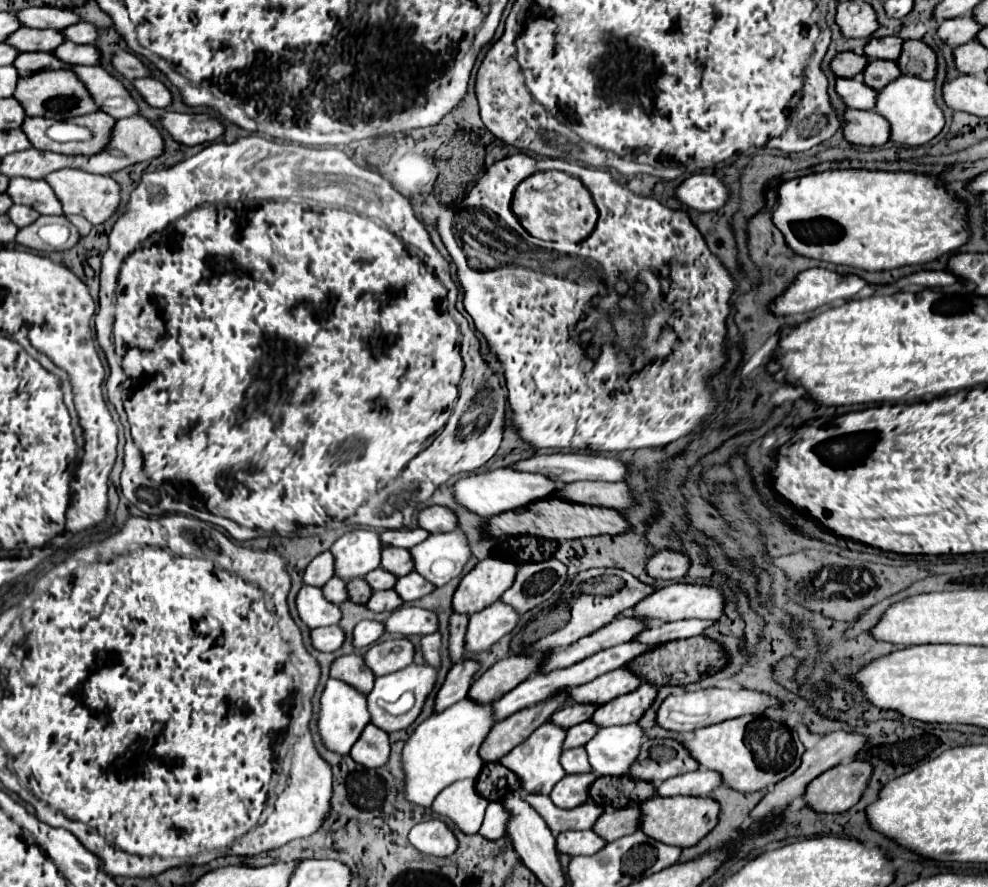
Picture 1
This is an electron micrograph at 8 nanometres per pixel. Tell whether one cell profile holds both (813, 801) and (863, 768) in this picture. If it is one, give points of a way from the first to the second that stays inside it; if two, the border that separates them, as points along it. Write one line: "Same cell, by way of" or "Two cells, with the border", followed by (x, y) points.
Same cell, by way of (836, 780)

